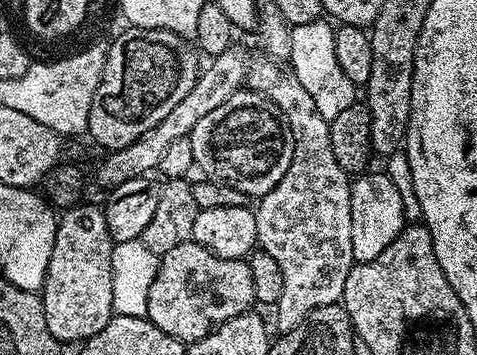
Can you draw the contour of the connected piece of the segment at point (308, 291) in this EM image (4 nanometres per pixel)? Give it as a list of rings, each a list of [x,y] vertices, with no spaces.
[[[270,58],[249,65],[245,87],[280,106],[294,139],[288,174],[266,196],[257,201],[257,247],[276,258],[284,274],[284,290],[276,305],[279,333],[296,327],[312,310],[341,301],[344,282],[355,266],[352,254],[351,177],[332,154],[330,121],[320,118],[316,102],[300,86],[293,71]]]

